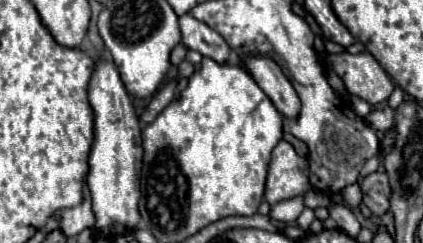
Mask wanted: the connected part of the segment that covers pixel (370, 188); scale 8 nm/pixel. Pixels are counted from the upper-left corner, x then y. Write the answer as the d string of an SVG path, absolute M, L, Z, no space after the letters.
M375 171L365 177L363 185L363 203L371 209L373 215L385 215L391 205L391 187L389 177L383 171Z

